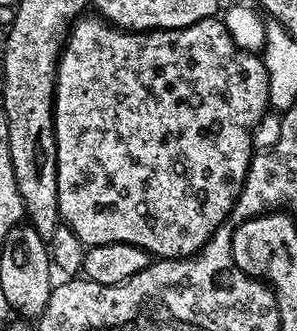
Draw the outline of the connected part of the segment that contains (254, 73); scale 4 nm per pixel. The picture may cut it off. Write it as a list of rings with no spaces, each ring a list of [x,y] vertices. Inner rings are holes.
[[[82,16],[69,28],[61,57],[57,60],[57,80],[53,91],[53,127],[57,149],[57,199],[61,222],[69,226],[86,248],[99,244],[135,244],[161,260],[191,258],[204,248],[225,222],[245,183],[255,147],[253,133],[269,105],[269,81],[264,61],[254,51],[237,46],[224,21],[214,16],[178,30],[130,32],[100,16]]]

